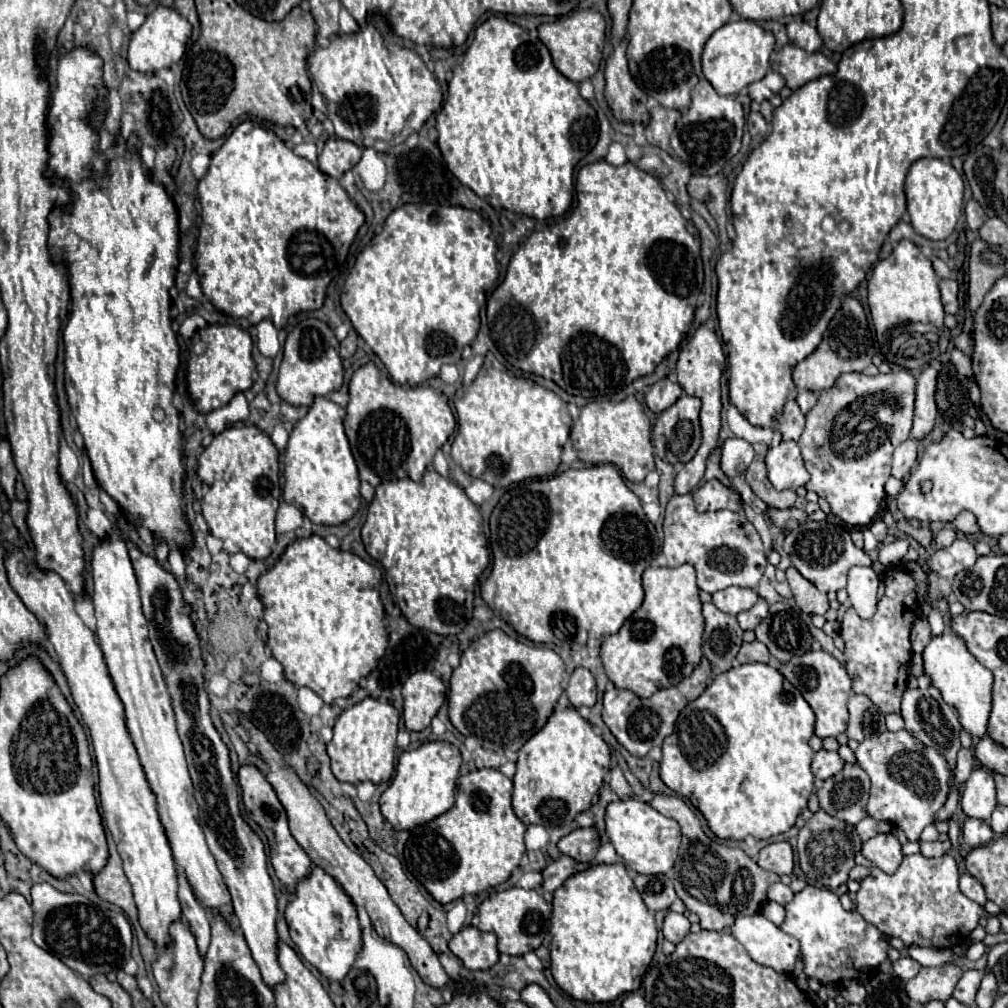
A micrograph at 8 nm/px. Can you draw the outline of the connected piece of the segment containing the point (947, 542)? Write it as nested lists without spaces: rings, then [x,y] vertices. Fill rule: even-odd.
[[[942,527],[942,529],[934,535],[934,541],[936,541],[936,545],[942,549],[942,547],[950,547],[956,537],[958,537],[958,535],[956,535],[956,531],[954,531],[952,527]]]

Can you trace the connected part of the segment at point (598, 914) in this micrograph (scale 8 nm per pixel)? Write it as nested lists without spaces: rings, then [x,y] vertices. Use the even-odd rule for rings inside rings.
[[[620,863],[592,865],[572,875],[552,901],[552,977],[574,999],[608,1003],[640,989],[656,951],[658,928]]]

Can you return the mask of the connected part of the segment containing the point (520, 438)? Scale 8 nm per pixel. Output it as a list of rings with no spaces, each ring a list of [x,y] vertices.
[[[486,363],[480,369],[478,377],[472,381],[472,385],[468,387],[462,385],[460,389],[456,389],[454,407],[456,407],[458,431],[452,443],[452,459],[470,477],[482,479],[494,485],[496,489],[502,489],[512,483],[538,477],[552,477],[556,473],[560,465],[562,447],[568,441],[572,427],[568,407],[556,393],[540,387],[530,379],[512,377],[506,371],[500,371],[498,363]]]

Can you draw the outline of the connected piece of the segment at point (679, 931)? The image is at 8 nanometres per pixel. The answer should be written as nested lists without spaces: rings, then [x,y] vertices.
[[[672,911],[666,913],[662,933],[664,933],[664,937],[666,937],[668,941],[678,943],[688,931],[690,931],[690,921],[688,921],[682,913],[672,913]]]

